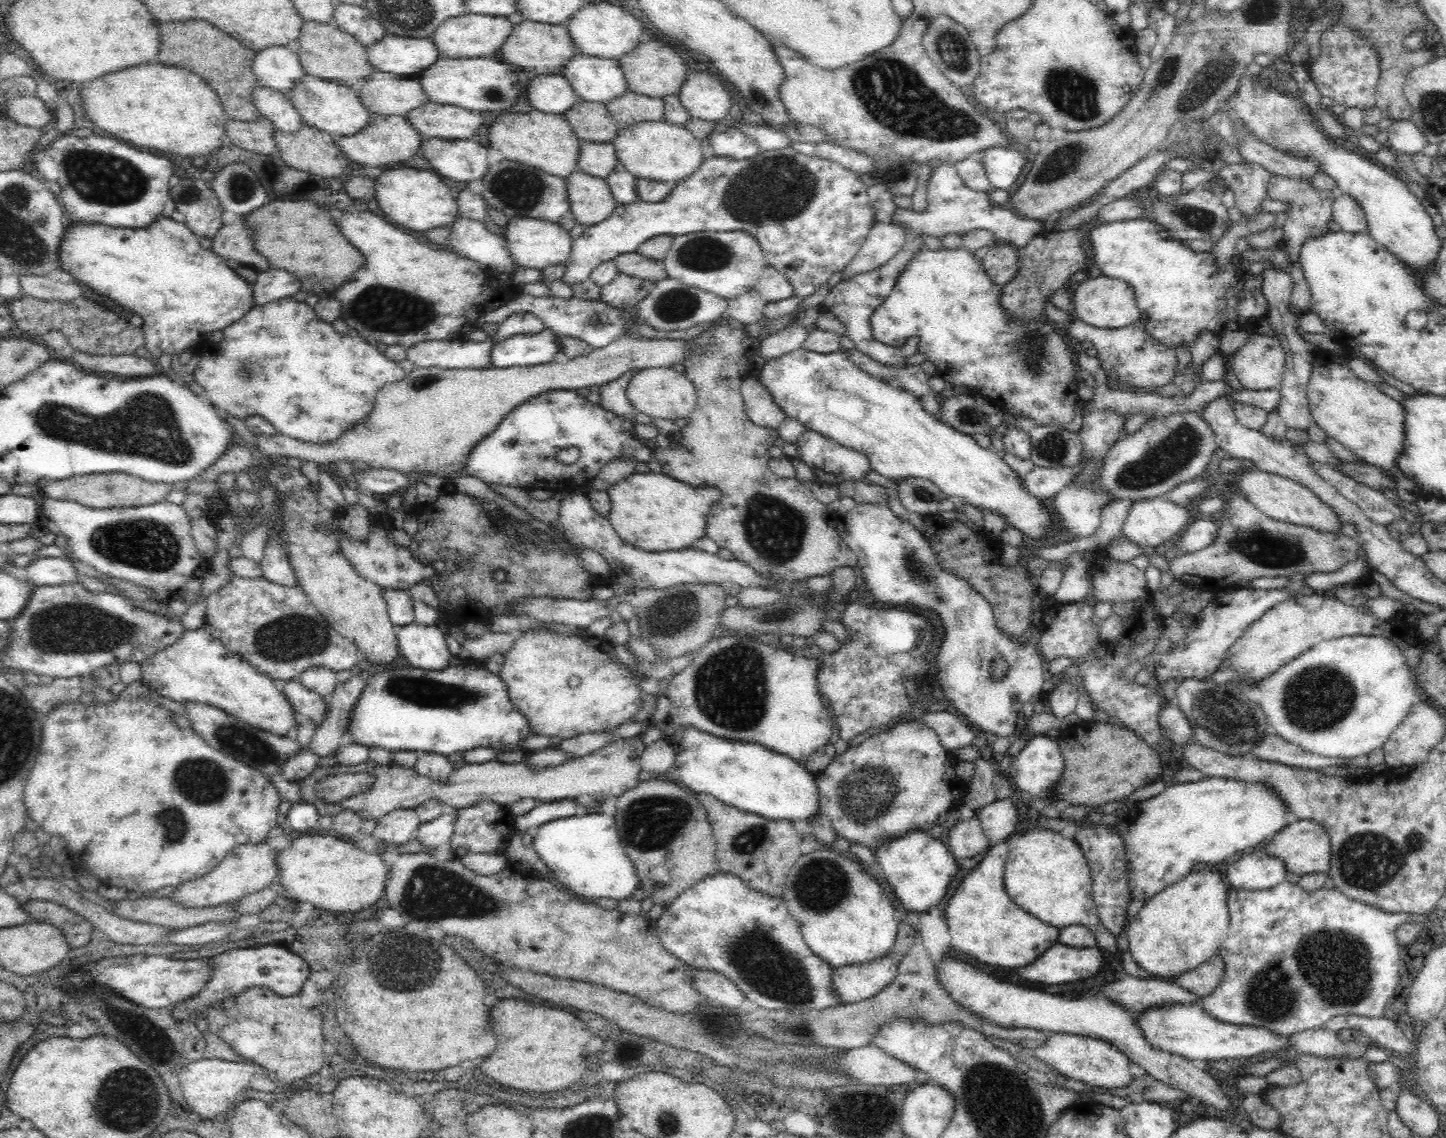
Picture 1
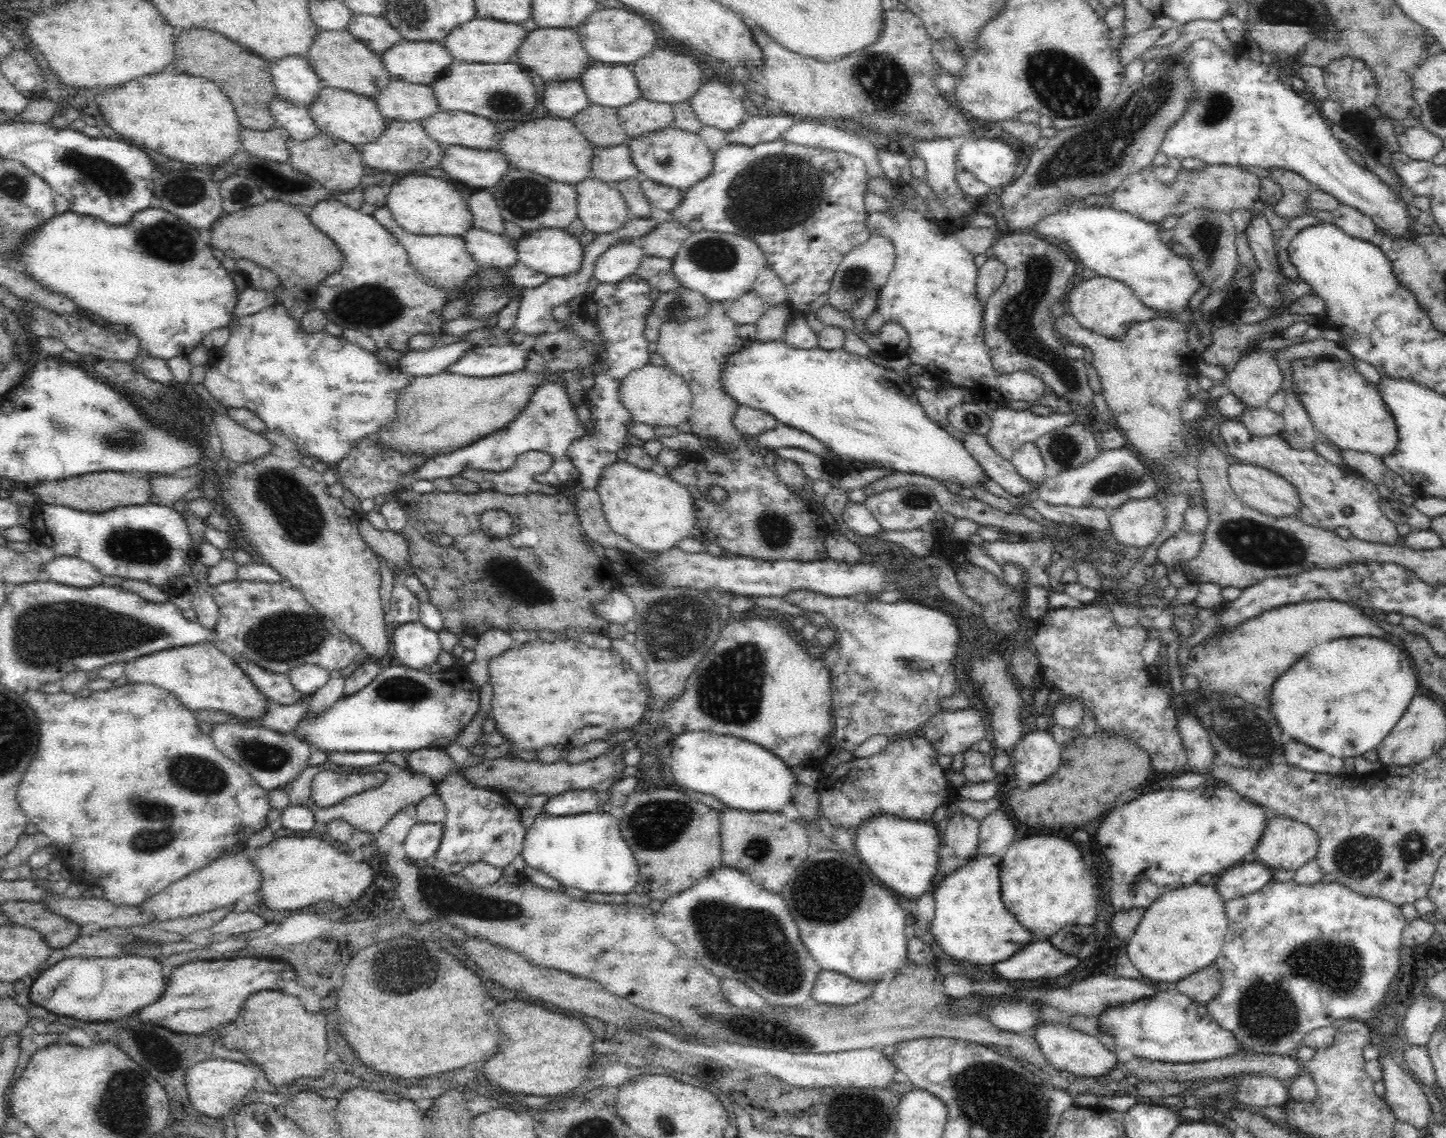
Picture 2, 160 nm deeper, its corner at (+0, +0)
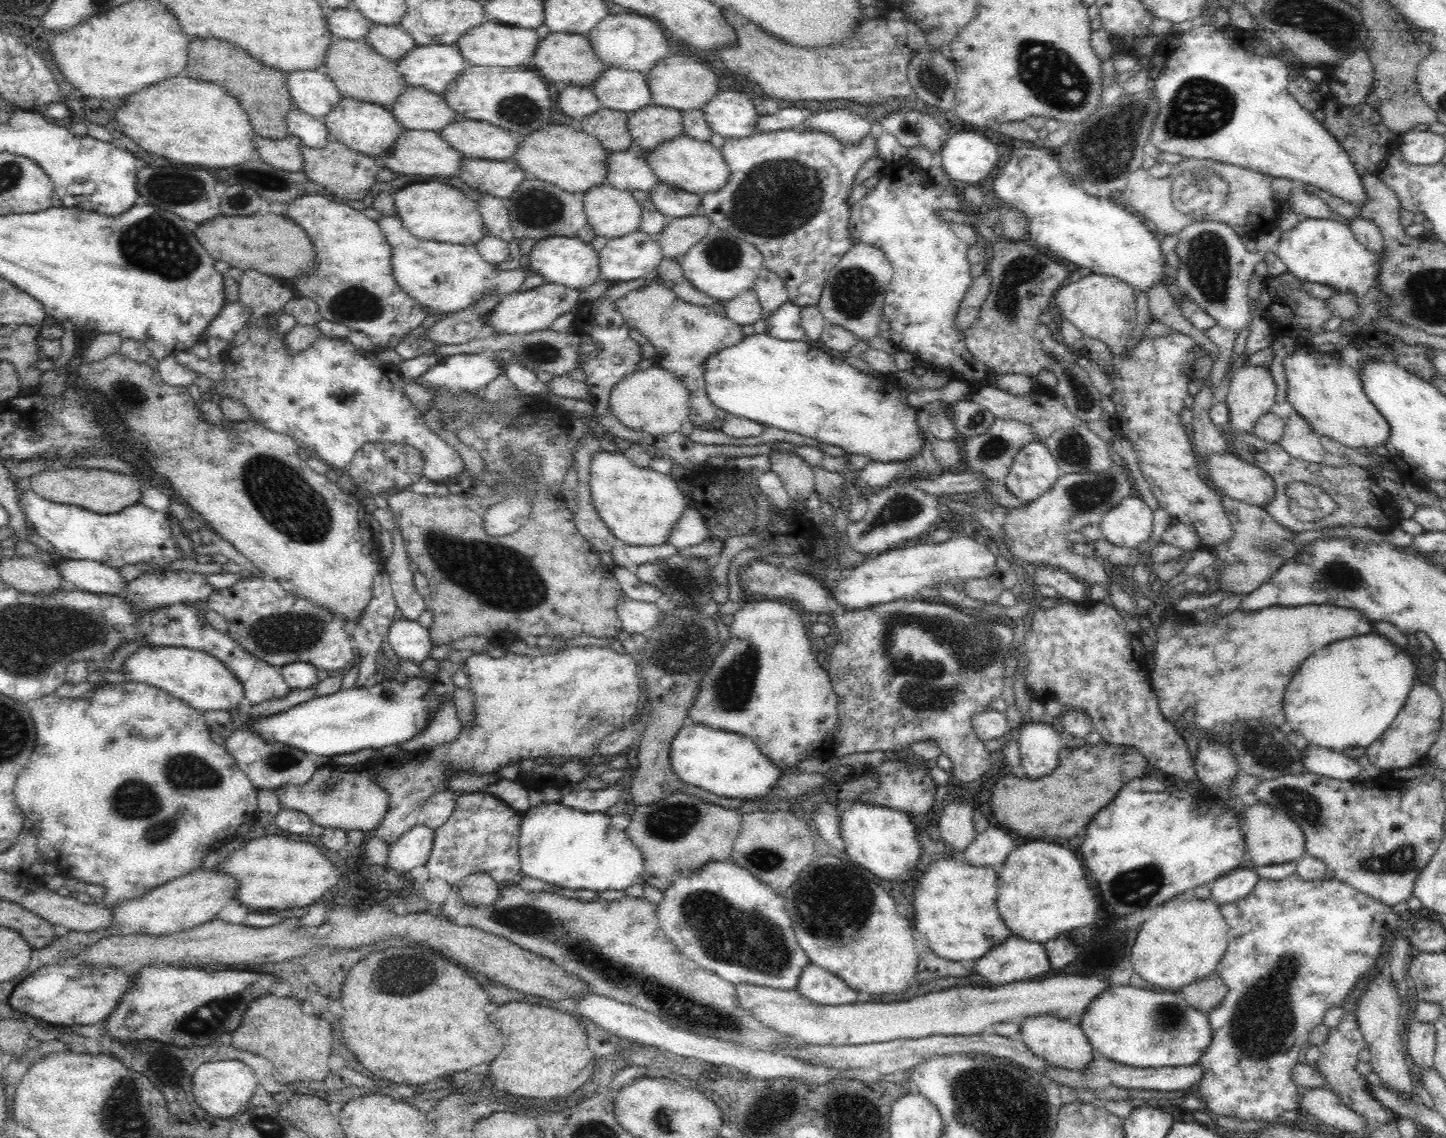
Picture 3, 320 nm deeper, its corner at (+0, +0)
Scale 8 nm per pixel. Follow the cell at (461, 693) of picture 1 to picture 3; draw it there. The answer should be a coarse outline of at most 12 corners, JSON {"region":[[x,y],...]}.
{"region":[[406,676],[245,718],[310,756],[416,736],[441,703]]}

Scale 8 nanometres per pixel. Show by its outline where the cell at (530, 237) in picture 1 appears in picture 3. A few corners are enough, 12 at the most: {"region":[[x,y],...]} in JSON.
{"region":[[537,240],[529,268],[546,283],[582,290],[602,279],[591,243]]}

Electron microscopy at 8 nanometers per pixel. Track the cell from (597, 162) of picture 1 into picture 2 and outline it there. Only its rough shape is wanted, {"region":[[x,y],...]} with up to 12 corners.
{"region":[[627,143],[594,147],[591,176],[641,180]]}

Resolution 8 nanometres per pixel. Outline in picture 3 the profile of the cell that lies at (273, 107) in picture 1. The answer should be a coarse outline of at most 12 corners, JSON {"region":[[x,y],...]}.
{"region":[[299,109],[287,114],[289,134],[319,149],[329,141],[327,126]]}

